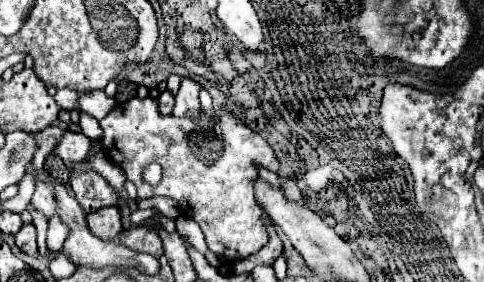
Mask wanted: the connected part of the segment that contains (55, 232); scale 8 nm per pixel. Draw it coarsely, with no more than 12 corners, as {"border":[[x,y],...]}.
{"border":[[58,219],[48,223],[46,247],[52,255],[62,249],[68,227]]}

